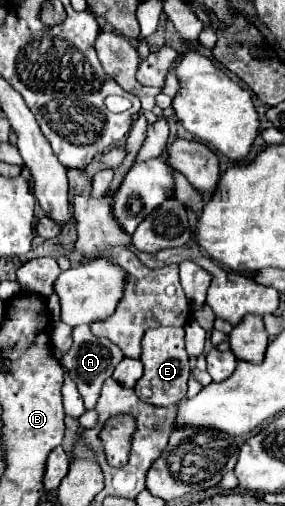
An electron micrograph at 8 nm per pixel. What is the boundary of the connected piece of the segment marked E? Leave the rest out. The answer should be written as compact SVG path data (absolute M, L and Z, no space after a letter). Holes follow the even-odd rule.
M158 327L144 333L142 339L142 355L140 361L144 363L144 375L136 383L134 391L136 395L150 403L150 405L176 405L186 397L186 383L190 379L190 367L188 367L188 355L184 351L184 329L182 327ZM142 387L148 387L150 393L140 393Z

